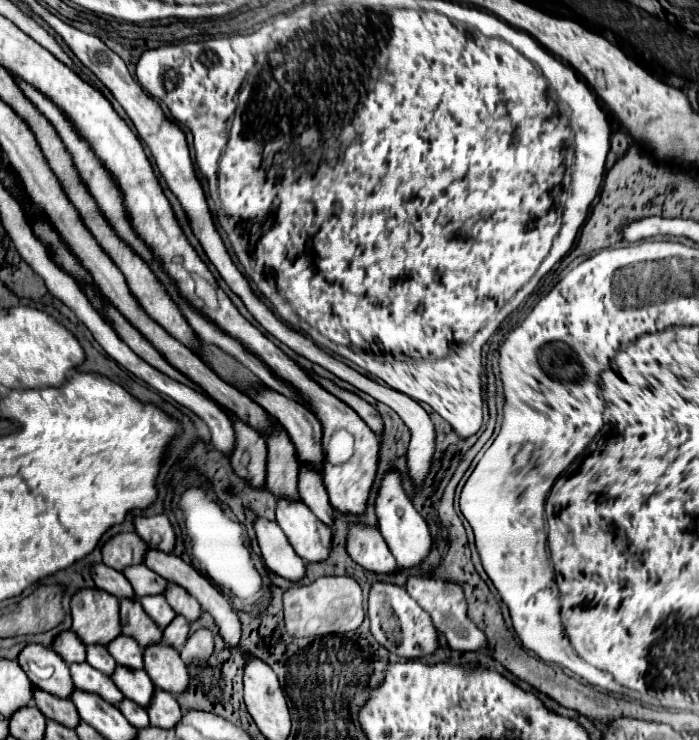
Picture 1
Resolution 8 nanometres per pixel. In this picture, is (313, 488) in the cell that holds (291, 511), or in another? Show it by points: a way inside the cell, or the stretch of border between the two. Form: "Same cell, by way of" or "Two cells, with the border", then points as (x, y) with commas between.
Two cells, with the border (301, 501), (306, 504), (318, 520), (321, 520), (326, 526), (334, 530)

